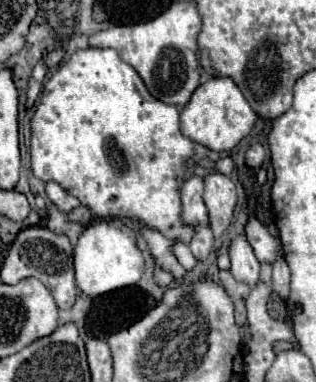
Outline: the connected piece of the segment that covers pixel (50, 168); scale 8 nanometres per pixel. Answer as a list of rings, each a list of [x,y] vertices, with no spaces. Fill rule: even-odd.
[[[85,48],[85,50],[77,50],[65,64],[59,66],[59,70],[49,78],[49,82],[45,84],[39,104],[35,106],[35,114],[31,118],[31,168],[33,174],[37,178],[41,178],[43,182],[57,182],[61,188],[65,188],[71,196],[79,198],[79,202],[95,216],[95,218],[105,218],[105,216],[127,216],[127,218],[137,218],[143,224],[147,224],[149,228],[161,232],[169,242],[171,248],[173,244],[185,242],[189,244],[197,232],[197,228],[193,224],[183,222],[181,218],[181,188],[185,182],[185,164],[187,160],[193,156],[193,142],[189,138],[185,138],[179,130],[179,110],[171,104],[163,104],[161,100],[155,100],[149,90],[145,88],[141,76],[119,58],[119,54],[113,48]]]

